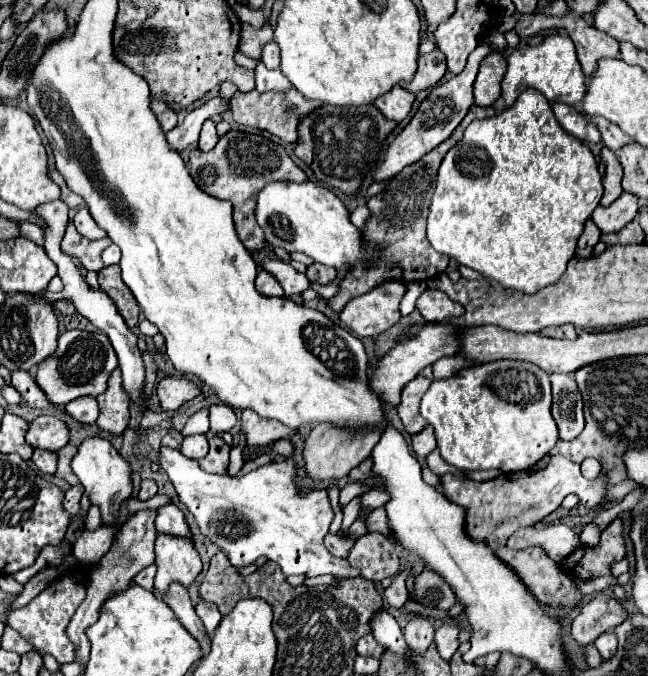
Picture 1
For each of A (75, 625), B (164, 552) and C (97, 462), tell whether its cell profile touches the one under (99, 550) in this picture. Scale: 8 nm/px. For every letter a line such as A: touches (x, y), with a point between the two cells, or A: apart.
A: touches (109, 549)
B: apart
C: touches (111, 525)

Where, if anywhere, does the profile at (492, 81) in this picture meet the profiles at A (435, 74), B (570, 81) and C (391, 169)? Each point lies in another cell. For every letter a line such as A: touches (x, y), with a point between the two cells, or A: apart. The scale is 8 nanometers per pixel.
A: apart
B: touches (503, 77)
C: touches (476, 76)

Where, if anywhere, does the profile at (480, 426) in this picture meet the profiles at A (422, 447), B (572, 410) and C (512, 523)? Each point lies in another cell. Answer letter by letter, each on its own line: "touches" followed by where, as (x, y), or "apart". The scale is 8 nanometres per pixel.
A: touches (434, 434)
B: touches (551, 407)
C: touches (516, 471)

